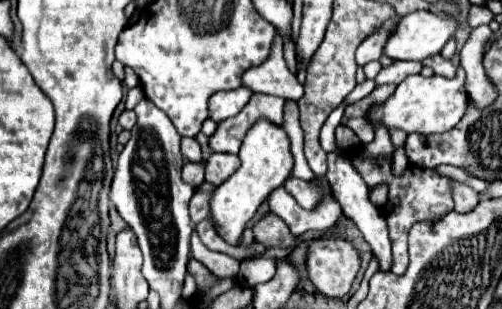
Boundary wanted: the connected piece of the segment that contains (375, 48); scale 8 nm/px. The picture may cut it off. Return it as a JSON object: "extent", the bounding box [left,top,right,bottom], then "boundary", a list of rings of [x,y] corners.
{"extent":[357,19,397,67],"boundary":[[[397,19],[387,23],[387,27],[379,27],[379,31],[375,31],[375,35],[369,35],[363,41],[363,45],[361,45],[363,53],[357,53],[357,65],[363,67],[369,61],[375,61],[383,55],[383,43],[387,41],[387,35],[391,33],[391,27],[395,27],[395,23],[397,23]]]}

